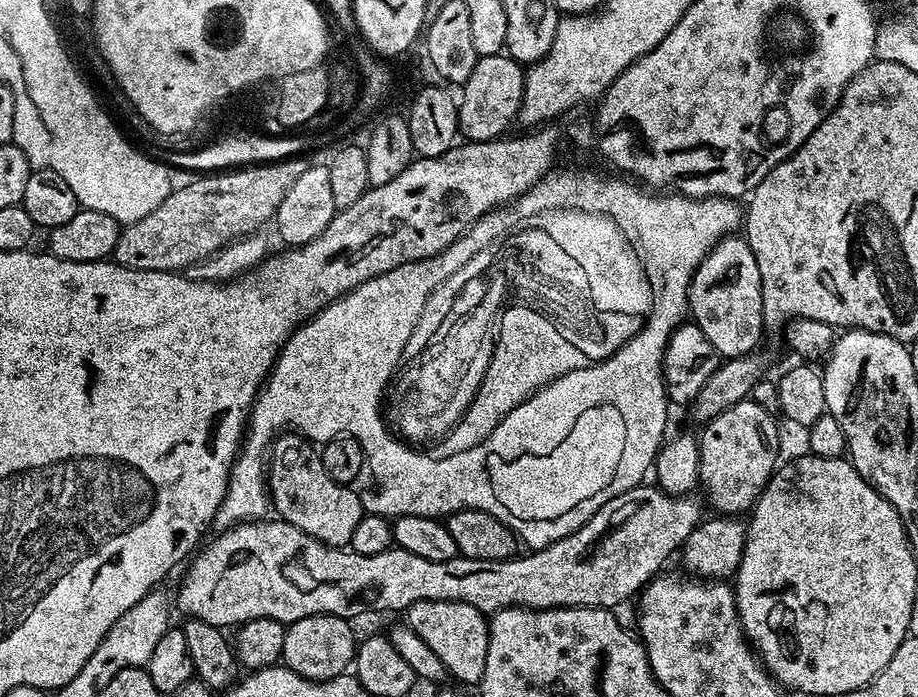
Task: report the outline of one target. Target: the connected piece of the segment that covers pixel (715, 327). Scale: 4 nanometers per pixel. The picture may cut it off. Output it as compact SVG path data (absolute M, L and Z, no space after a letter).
M736 234L725 236L705 252L708 253L701 260L699 257L695 265L688 287L688 311L691 319L722 358L744 356L748 352L757 351L759 344L756 343L759 342L760 335L766 332L762 314L762 278L758 278L758 262L754 262L754 254L747 240Z

